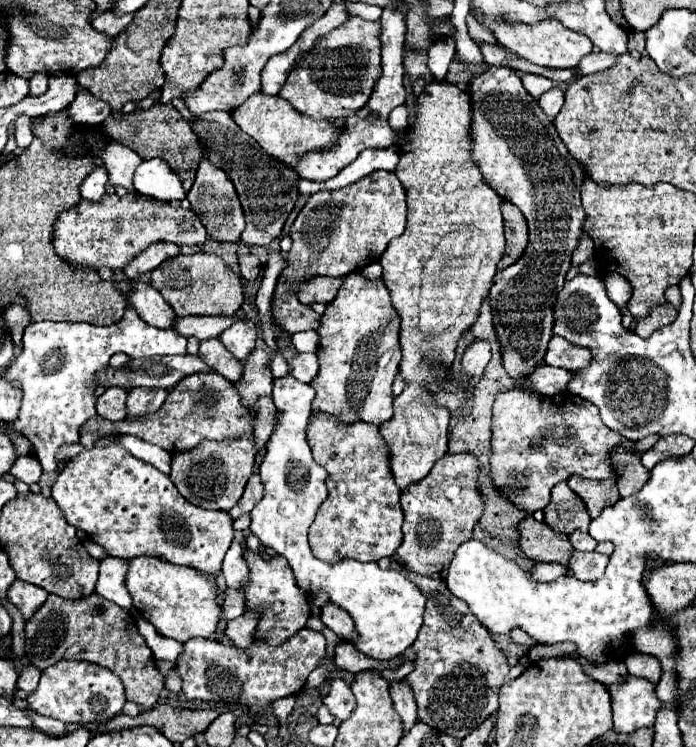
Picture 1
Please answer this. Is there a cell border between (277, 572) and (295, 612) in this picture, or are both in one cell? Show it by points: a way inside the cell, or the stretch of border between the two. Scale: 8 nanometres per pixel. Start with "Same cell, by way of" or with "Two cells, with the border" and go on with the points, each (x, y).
Same cell, by way of (287, 592)

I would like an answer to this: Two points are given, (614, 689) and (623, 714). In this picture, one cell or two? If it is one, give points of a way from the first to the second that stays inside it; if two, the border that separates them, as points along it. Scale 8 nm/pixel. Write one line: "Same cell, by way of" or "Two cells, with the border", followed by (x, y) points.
Same cell, by way of (625, 699)

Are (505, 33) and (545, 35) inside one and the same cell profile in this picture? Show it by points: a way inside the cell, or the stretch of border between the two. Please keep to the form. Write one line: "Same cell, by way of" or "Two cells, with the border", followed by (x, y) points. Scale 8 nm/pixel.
Same cell, by way of (525, 35)

